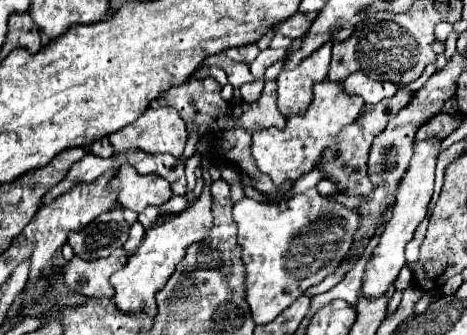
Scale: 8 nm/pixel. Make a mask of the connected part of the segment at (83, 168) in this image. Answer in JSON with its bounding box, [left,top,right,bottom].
[42,152,122,202]

